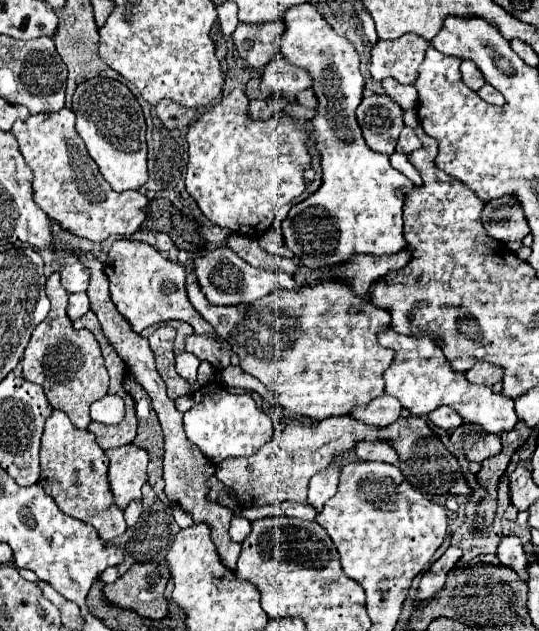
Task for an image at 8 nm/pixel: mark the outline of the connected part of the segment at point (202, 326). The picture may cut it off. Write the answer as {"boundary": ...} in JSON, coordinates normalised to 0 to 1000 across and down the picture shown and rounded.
{"boundary":[[[223,379],[212,382],[212,388],[200,398],[200,414],[193,423],[193,433],[204,445],[204,468],[219,493],[234,502],[245,525],[260,528],[263,521],[330,506],[345,509],[360,518],[360,528],[367,531],[397,531],[397,521],[390,512],[382,512],[360,487],[353,487],[353,477],[345,474],[345,426],[334,417],[323,417],[308,407],[301,407],[282,388],[263,382],[237,382]]]}

